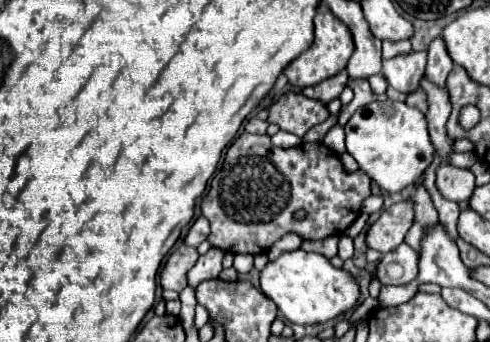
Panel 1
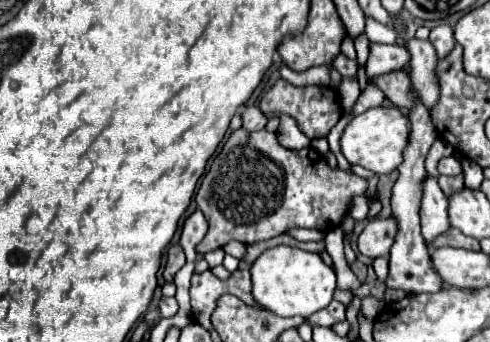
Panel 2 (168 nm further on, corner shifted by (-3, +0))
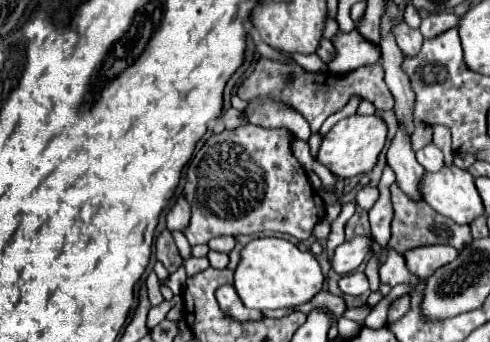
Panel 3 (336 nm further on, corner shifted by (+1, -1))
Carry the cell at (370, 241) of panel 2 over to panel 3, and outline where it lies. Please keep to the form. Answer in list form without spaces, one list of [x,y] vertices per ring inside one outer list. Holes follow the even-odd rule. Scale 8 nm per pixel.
[[[356,236],[356,238],[340,244],[334,250],[332,260],[330,260],[332,270],[340,276],[354,272],[362,264],[362,260],[370,252],[370,248],[372,248],[372,238],[368,238],[368,236]]]

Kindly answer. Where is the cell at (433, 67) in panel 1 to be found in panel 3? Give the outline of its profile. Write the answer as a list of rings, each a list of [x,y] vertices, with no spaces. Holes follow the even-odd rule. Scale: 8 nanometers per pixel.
[[[434,12],[434,14],[428,14],[424,20],[422,20],[422,26],[420,26],[420,32],[424,38],[432,38],[452,26],[458,24],[458,16],[452,14],[452,12]]]

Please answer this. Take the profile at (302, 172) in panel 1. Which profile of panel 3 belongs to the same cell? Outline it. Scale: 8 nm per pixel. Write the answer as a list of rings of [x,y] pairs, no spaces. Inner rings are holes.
[[[252,124],[214,134],[194,152],[186,168],[184,198],[192,210],[184,236],[192,246],[206,244],[216,236],[258,234],[264,230],[306,240],[326,214],[322,196],[310,186],[306,170],[290,150],[290,130],[268,130]]]

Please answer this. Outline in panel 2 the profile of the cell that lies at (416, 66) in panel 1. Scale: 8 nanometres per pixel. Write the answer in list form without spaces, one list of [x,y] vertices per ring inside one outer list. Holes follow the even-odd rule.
[[[370,43],[370,57],[366,65],[368,77],[386,75],[392,71],[402,71],[410,63],[410,53],[402,45],[376,45]]]

